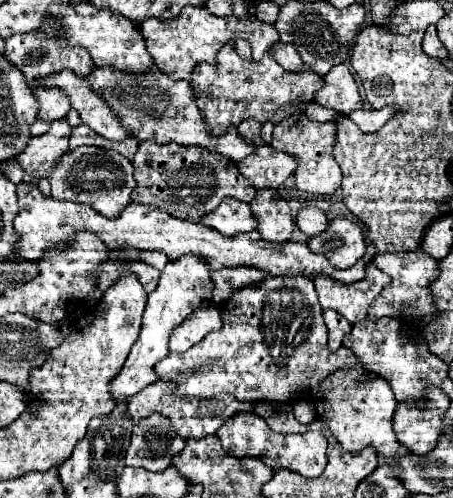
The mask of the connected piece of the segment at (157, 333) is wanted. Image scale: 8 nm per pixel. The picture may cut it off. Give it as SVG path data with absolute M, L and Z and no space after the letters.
M185 255L185 259L179 259L177 263L167 263L167 267L161 271L159 285L153 293L149 293L147 307L143 313L143 325L141 325L141 335L137 343L133 345L123 369L111 379L109 383L109 393L113 395L123 395L117 401L117 413L127 417L125 413L125 401L129 395L141 391L143 387L159 381L159 375L155 373L155 365L169 353L169 335L177 323L183 323L187 315L191 315L197 307L205 307L209 303L207 297L213 293L213 281L211 281L209 265L203 259L197 259L195 255Z

